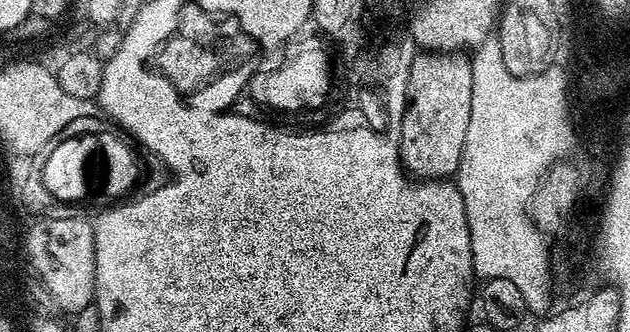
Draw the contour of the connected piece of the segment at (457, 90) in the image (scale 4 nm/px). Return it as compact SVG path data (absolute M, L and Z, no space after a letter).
M417 53L409 70L409 94L405 113L399 120L401 135L401 165L417 179L449 179L456 176L467 141L467 121L471 121L471 69L470 56L465 53Z

